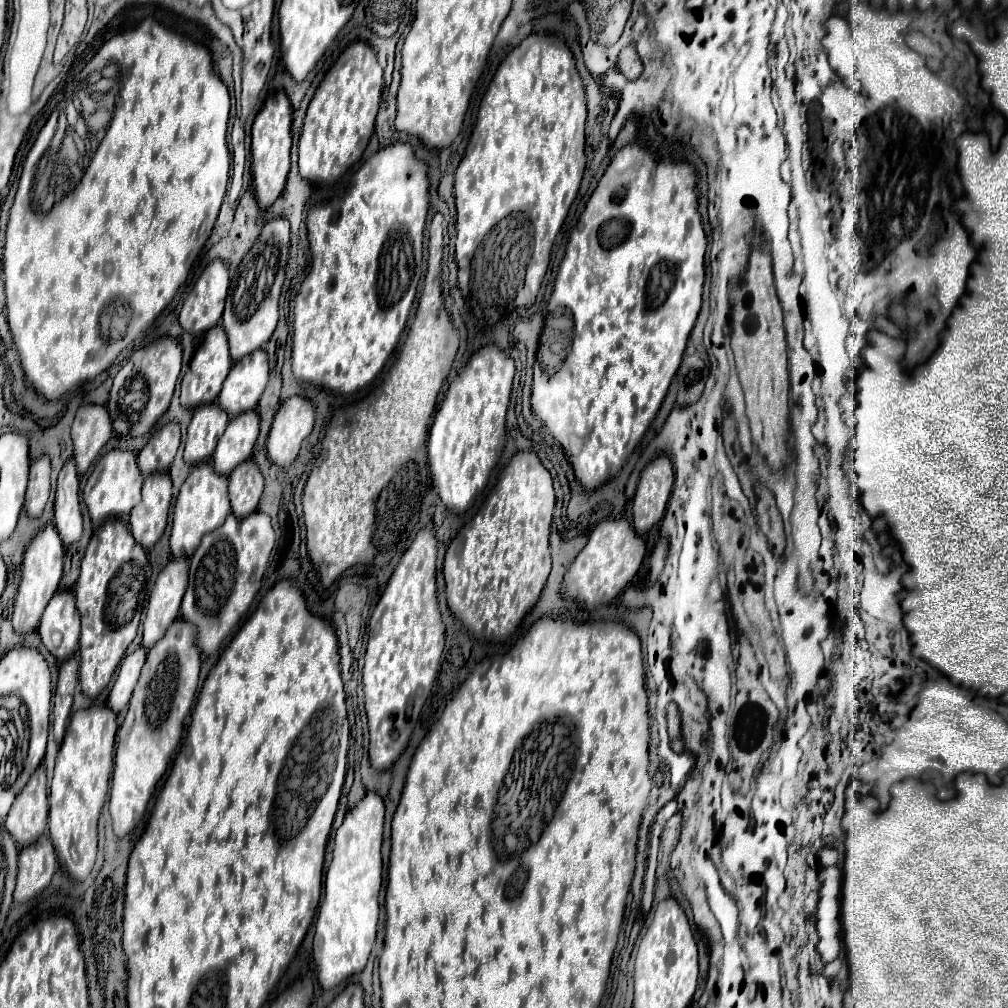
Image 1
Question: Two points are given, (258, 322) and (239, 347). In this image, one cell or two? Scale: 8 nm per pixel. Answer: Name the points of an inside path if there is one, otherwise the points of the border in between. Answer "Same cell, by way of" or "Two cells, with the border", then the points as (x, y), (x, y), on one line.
Same cell, by way of (254, 340)

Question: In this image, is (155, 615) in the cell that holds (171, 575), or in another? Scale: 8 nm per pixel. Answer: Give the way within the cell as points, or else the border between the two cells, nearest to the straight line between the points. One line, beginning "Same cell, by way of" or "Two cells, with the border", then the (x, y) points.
Same cell, by way of (176, 585)

